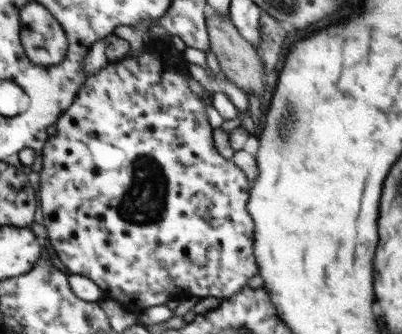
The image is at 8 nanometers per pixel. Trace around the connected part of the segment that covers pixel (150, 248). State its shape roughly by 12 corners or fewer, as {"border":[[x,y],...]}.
{"border":[[163,40],[44,145],[45,234],[139,309],[258,274],[251,182]]}

